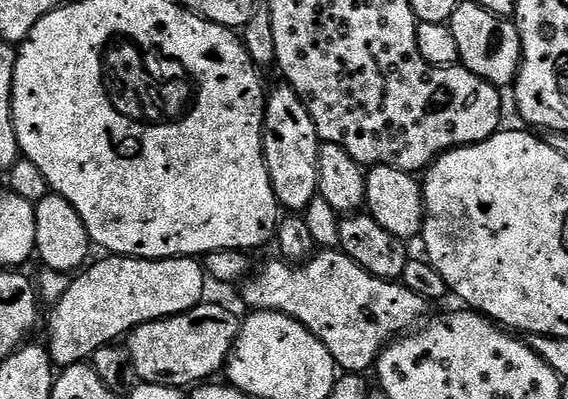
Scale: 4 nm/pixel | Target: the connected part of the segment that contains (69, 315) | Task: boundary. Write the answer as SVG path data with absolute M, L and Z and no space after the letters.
M109 255L104 256L101 262L94 262L87 268L81 269L69 281L64 295L58 301L51 303L46 349L57 367L87 363L92 354L98 352L98 348L111 345L131 333L133 328L156 319L169 318L170 315L184 314L201 305L205 297L203 294L207 284L206 275L203 265L196 258L143 259Z

